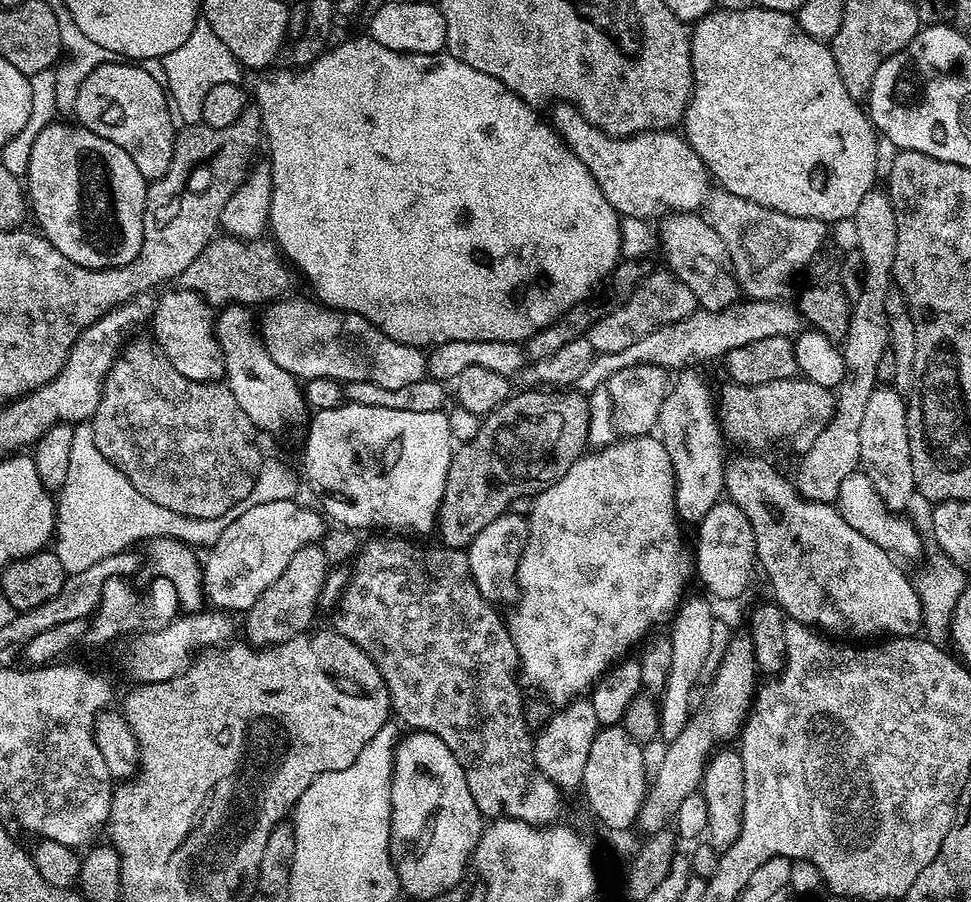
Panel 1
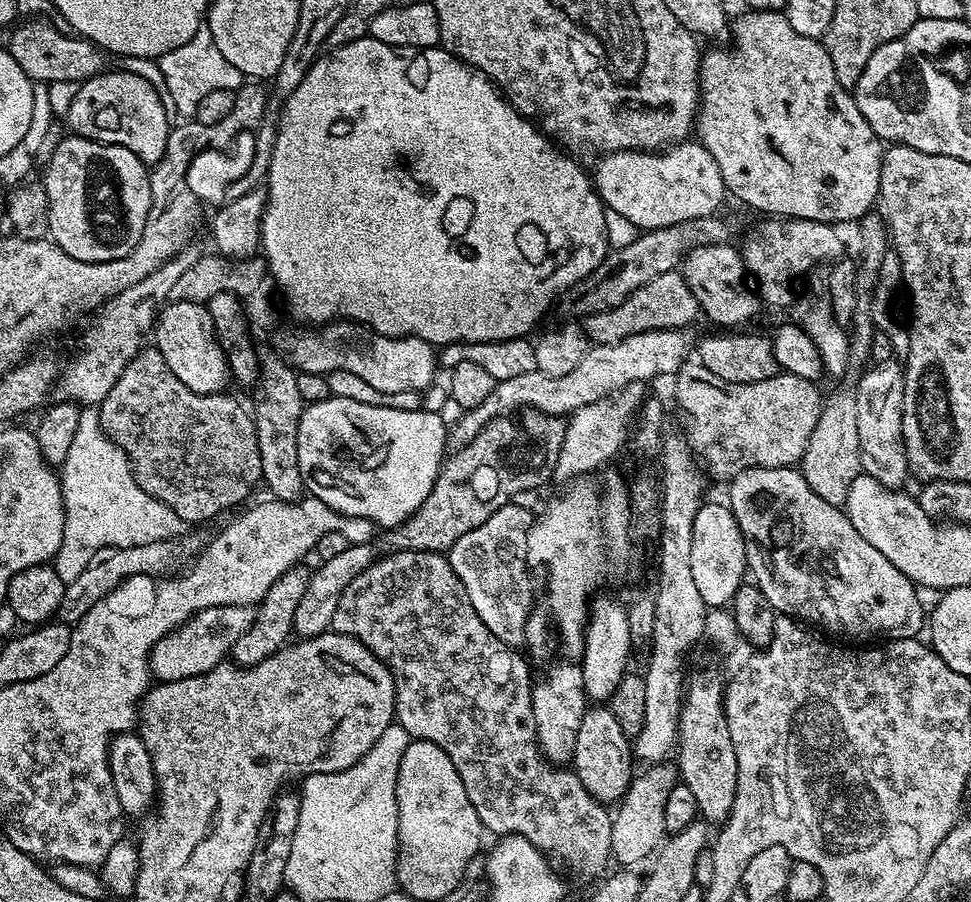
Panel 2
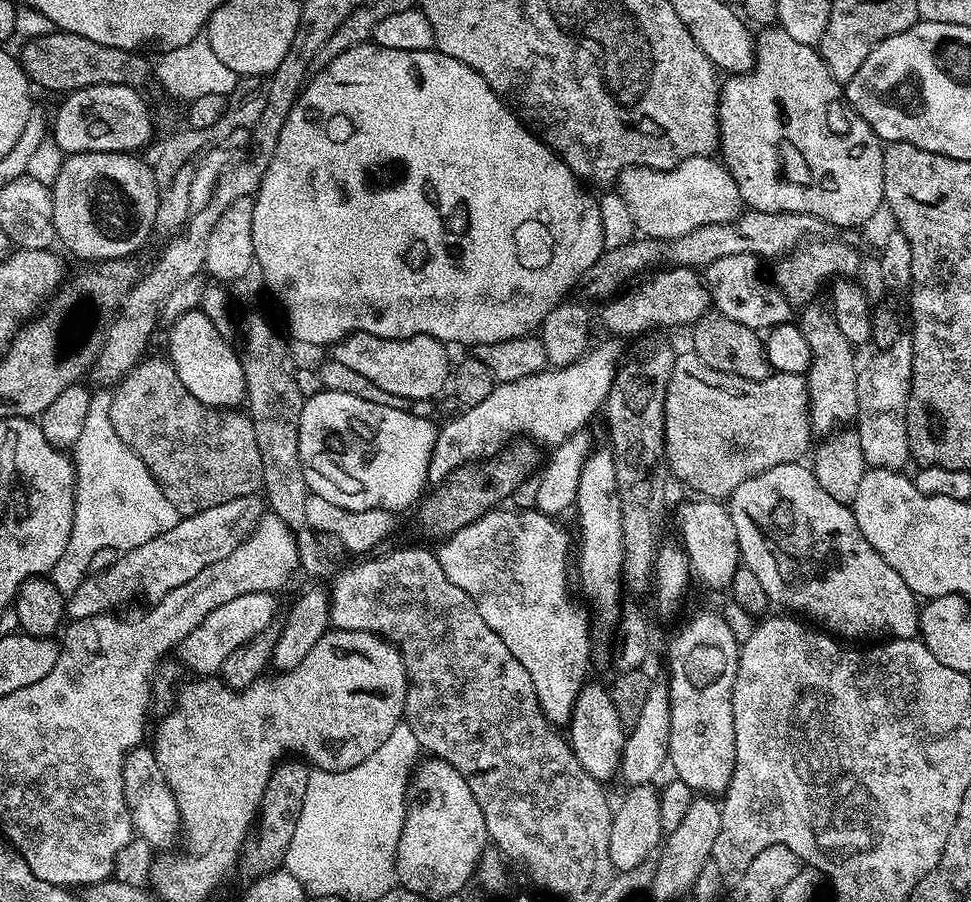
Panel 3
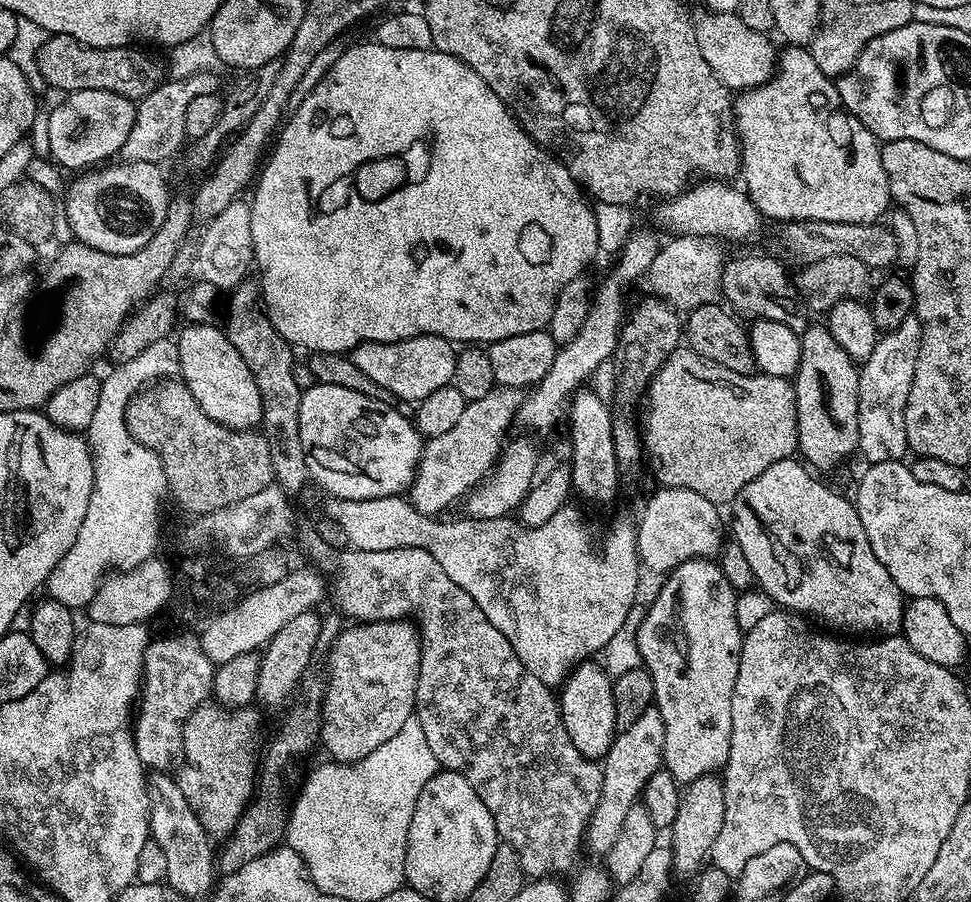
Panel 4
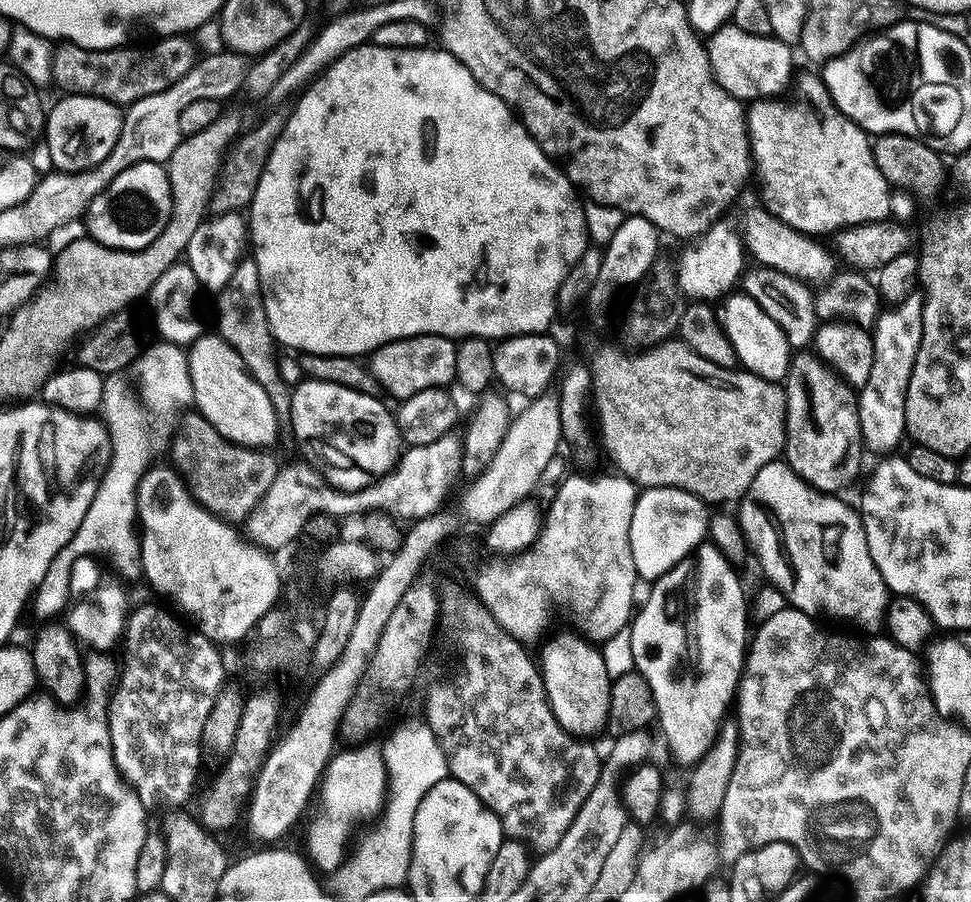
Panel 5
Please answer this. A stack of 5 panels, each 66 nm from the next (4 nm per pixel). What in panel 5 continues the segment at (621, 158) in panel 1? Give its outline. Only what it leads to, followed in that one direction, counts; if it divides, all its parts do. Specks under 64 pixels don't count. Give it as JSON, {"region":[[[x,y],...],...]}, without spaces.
{"region":[[[763,206],[746,209],[744,217],[741,218],[740,224],[738,223],[738,231],[741,240],[744,241],[747,255],[751,259],[753,256],[756,259],[753,261],[757,265],[774,268],[782,274],[790,274],[805,282],[813,282],[812,280],[827,281],[837,271],[837,257],[829,249],[828,253],[820,245],[819,239],[801,234],[788,224],[782,223],[774,213]]]}

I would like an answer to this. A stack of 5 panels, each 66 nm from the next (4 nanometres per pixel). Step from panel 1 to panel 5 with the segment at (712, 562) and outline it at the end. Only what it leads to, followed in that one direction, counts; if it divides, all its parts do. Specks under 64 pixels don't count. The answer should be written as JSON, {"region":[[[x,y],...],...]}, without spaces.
{"region":[[[652,487],[638,495],[630,524],[631,553],[639,579],[653,582],[687,556],[709,535],[710,510],[703,500],[681,488]]]}

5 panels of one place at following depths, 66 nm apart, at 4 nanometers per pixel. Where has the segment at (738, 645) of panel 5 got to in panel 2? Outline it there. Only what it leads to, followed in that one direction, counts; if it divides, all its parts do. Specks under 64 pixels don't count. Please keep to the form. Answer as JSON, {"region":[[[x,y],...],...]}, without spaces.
{"region":[[[702,670],[687,679],[679,716],[676,768],[681,781],[694,794],[697,811],[705,823],[718,826],[732,812],[737,793],[738,764],[724,712],[724,680],[712,670]]]}

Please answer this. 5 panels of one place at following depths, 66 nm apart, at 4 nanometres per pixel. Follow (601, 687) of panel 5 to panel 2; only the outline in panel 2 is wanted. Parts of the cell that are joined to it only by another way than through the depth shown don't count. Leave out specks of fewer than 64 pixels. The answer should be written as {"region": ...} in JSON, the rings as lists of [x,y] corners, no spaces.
{"region":[[[589,707],[582,718],[582,726],[578,728],[576,753],[572,755],[570,764],[582,786],[586,786],[601,804],[612,806],[624,799],[634,775],[634,744],[626,734],[622,734],[622,726],[618,726],[618,718],[614,718],[611,707]]]}

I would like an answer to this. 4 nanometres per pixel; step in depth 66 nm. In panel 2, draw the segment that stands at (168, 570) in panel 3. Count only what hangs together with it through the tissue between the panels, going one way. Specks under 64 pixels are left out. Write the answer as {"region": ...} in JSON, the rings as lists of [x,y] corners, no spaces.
{"region":[[[159,540],[146,542],[146,546],[130,546],[109,551],[103,558],[93,562],[89,568],[82,570],[82,574],[78,574],[74,582],[64,585],[64,597],[58,613],[59,623],[75,625],[76,621],[86,614],[86,610],[94,606],[94,602],[102,602],[102,598],[109,596],[123,580],[129,580],[132,576],[163,577],[167,573],[164,571],[180,556],[176,546],[178,546],[176,540]]]}

